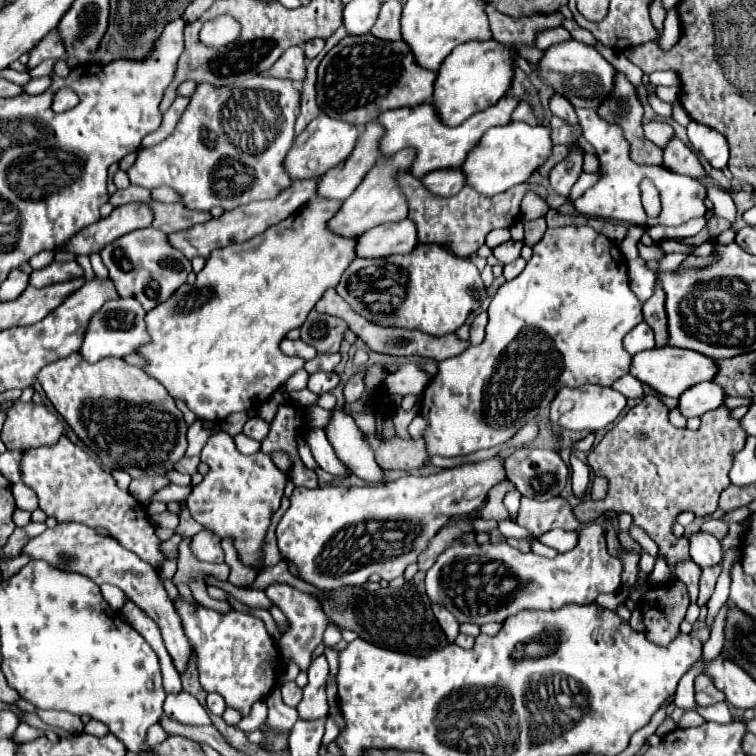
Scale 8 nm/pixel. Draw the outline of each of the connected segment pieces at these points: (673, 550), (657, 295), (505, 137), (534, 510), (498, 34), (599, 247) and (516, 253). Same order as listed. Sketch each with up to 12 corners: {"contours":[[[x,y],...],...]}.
{"contours":[[[646,395],[588,453],[606,499],[672,567],[683,511],[718,509],[746,433],[728,407],[678,429]],[[656,285],[644,303],[644,321],[656,335],[656,345],[666,345],[664,289]],[[544,125],[488,129],[462,169],[496,195],[528,181],[552,155]],[[522,497],[516,523],[536,537],[580,521],[564,497],[542,503]],[[486,5],[492,37],[534,45],[544,29],[560,27],[562,13],[510,19]],[[548,229],[422,393],[426,463],[630,371],[628,261]],[[510,241],[494,247],[500,263],[512,263],[520,257],[522,243]]]}

